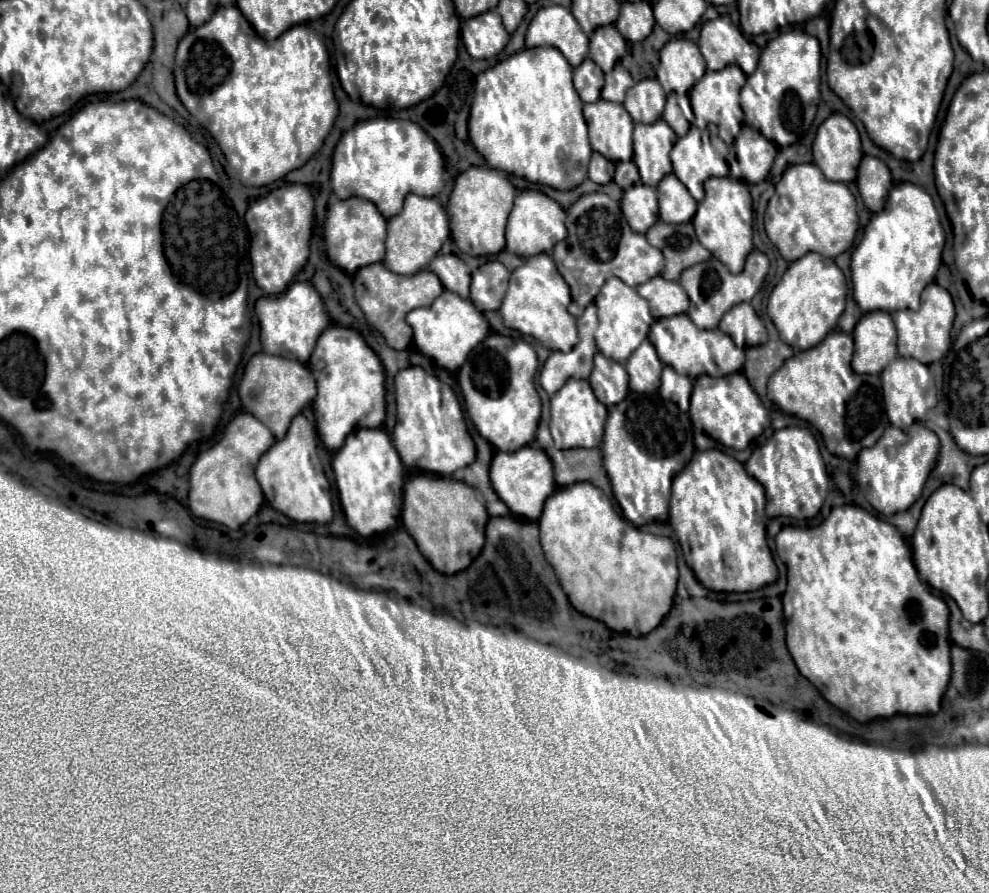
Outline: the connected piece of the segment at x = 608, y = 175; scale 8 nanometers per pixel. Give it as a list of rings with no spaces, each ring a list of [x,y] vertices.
[[[592,153],[592,159],[590,159],[590,165],[588,165],[588,177],[594,181],[594,183],[610,183],[612,181],[612,175],[614,175],[614,163],[604,159],[600,153]]]

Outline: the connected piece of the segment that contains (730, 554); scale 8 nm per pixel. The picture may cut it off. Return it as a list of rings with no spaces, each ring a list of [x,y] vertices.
[[[720,449],[696,451],[694,457],[690,459],[690,463],[674,477],[668,522],[676,531],[688,567],[702,585],[706,585],[708,589],[714,589],[714,591],[744,593],[744,591],[756,591],[756,589],[776,581],[778,569],[774,565],[772,553],[766,543],[768,517],[764,513],[764,503],[766,503],[764,487],[760,487],[760,483],[746,473],[746,469],[740,461],[736,461],[734,457],[726,455]]]

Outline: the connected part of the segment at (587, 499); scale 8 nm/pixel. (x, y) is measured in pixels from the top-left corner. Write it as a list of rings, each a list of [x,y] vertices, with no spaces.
[[[574,483],[560,487],[554,495],[548,497],[544,515],[540,517],[538,525],[544,557],[554,567],[564,593],[580,613],[606,623],[614,631],[626,631],[638,637],[658,627],[658,623],[670,611],[678,581],[676,551],[672,541],[668,537],[644,533],[616,515],[606,493],[592,483]]]

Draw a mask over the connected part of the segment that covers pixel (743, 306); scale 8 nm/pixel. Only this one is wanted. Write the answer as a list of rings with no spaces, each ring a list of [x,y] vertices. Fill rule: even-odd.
[[[738,303],[720,319],[720,331],[732,337],[736,347],[748,349],[768,341],[768,333],[750,303]]]

